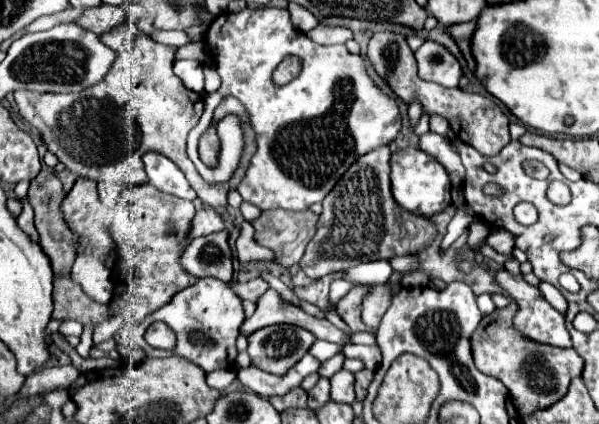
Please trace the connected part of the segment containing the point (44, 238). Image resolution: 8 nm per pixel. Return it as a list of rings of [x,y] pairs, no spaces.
[[[43,169],[39,173],[37,179],[31,181],[31,187],[27,191],[27,199],[35,209],[35,227],[41,235],[41,249],[45,251],[45,255],[51,259],[51,267],[55,273],[71,271],[71,265],[75,261],[75,233],[69,229],[69,225],[63,221],[63,213],[61,213],[61,201],[65,199],[65,191],[61,187],[61,181],[57,179],[57,175],[51,169]]]

